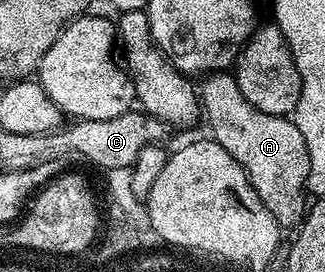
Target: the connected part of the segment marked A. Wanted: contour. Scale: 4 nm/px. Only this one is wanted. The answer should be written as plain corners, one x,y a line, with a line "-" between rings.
228,71
212,73
200,81
199,99
204,123
209,123
212,139
217,141
247,174
249,185
259,194
263,206
282,230
300,225
307,211
305,183
309,173
307,142
299,134
299,126
289,116
263,114
255,110
237,85
236,75

